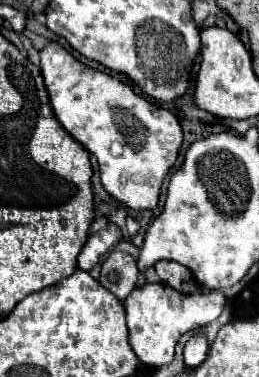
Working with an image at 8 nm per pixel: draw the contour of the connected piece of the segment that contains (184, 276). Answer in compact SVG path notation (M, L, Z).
M160 260L156 262L156 274L160 276L160 280L164 284L168 284L170 288L182 292L182 294L194 294L198 290L198 284L192 276L192 272L176 262L168 262L168 260Z

